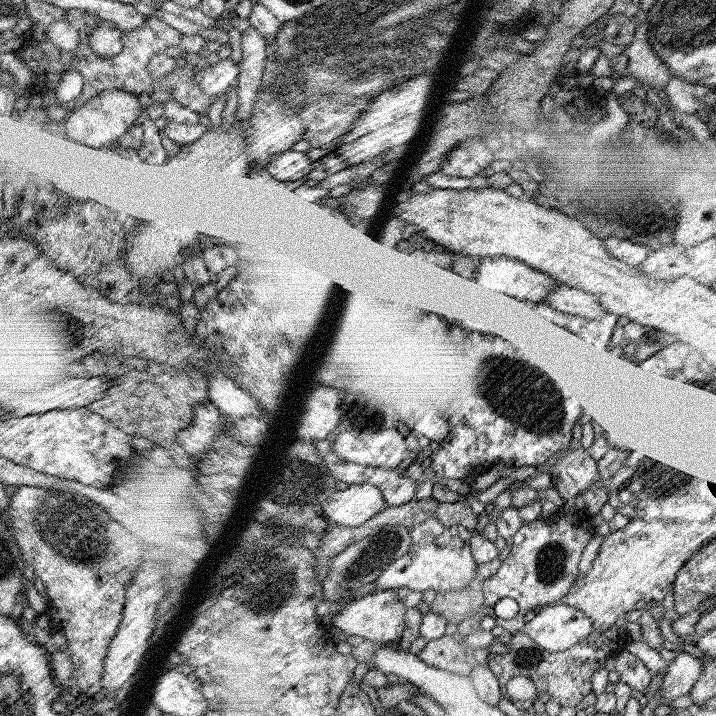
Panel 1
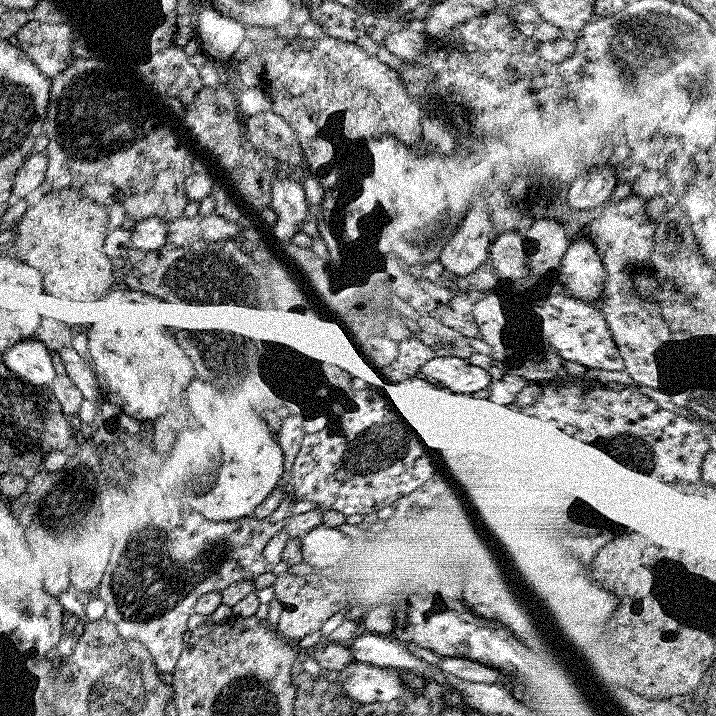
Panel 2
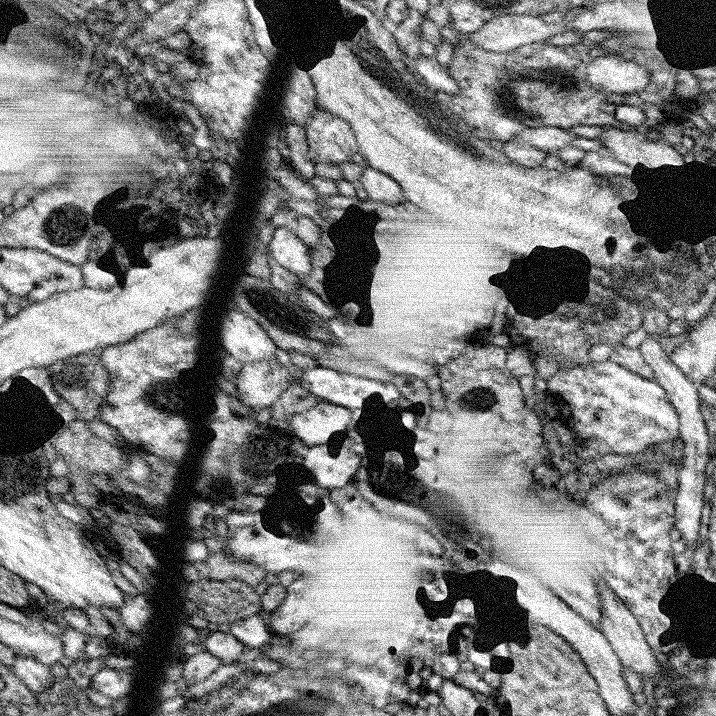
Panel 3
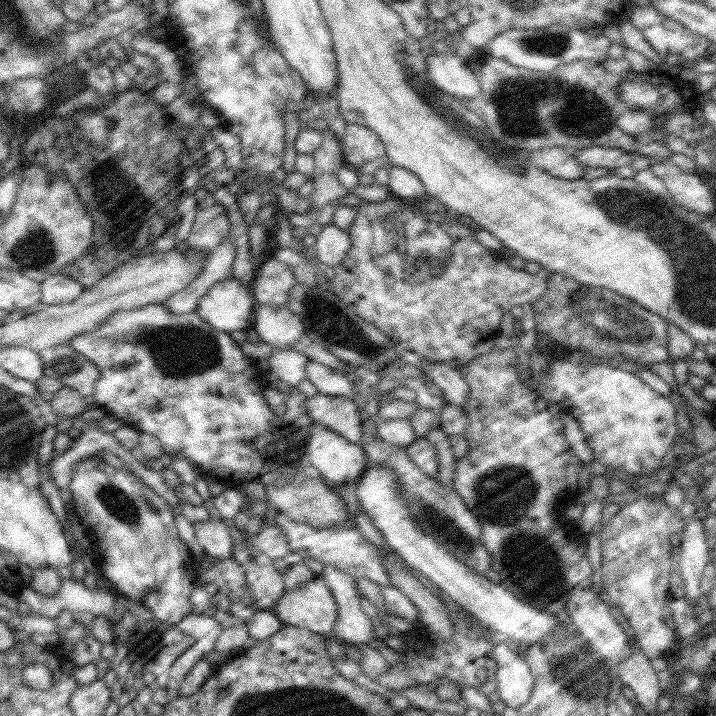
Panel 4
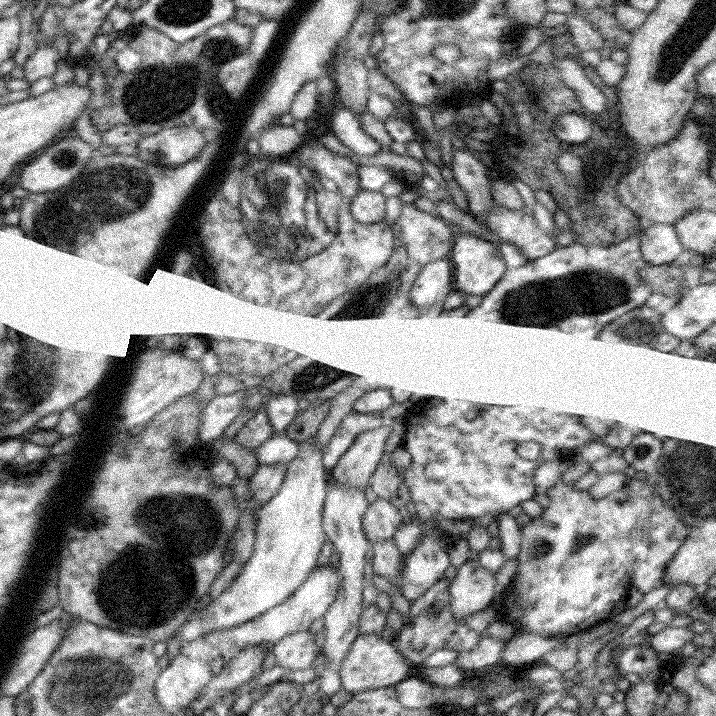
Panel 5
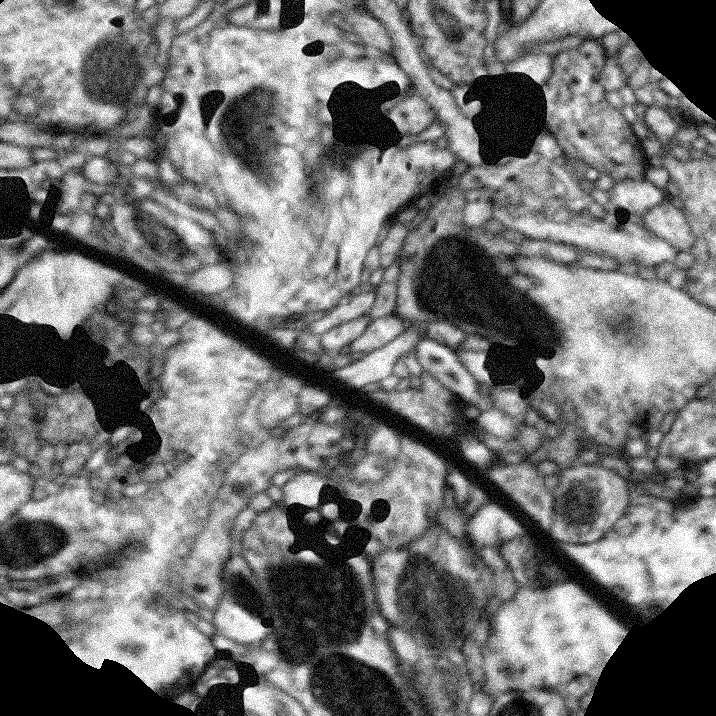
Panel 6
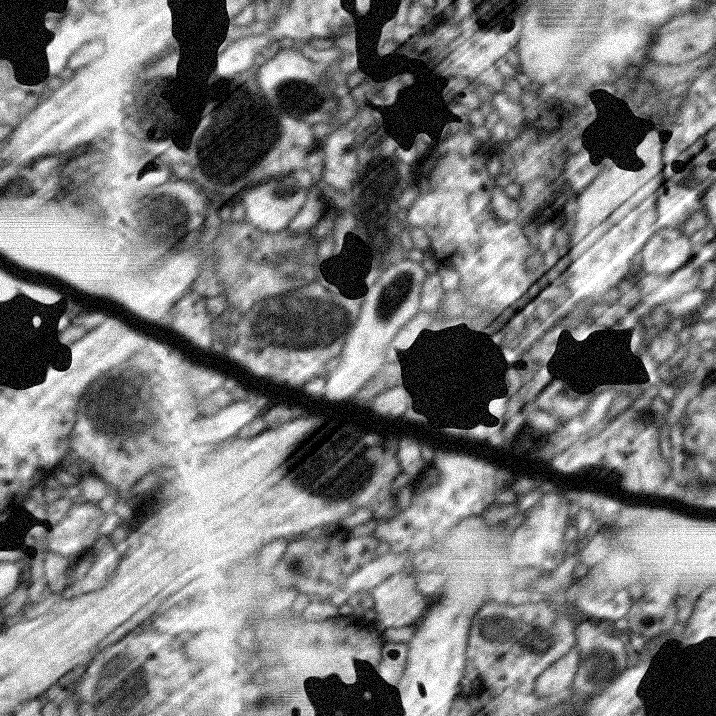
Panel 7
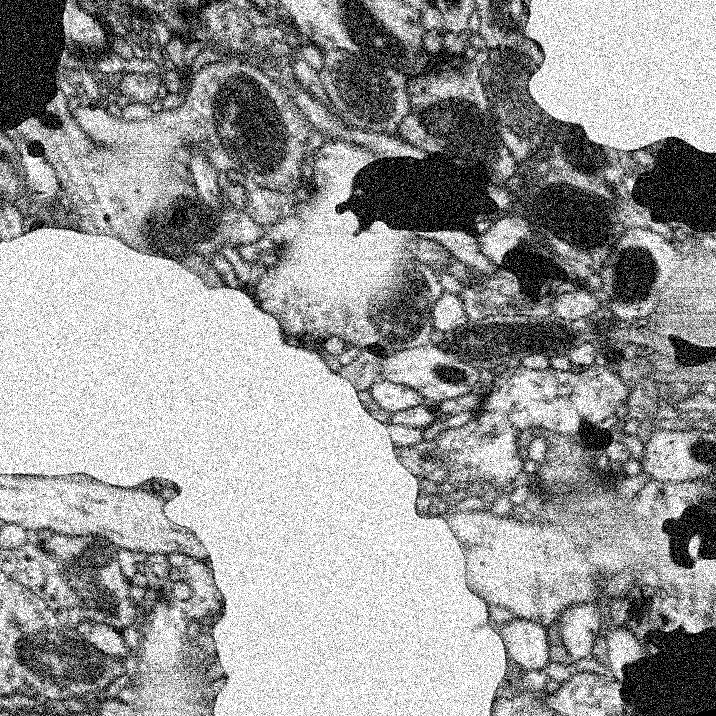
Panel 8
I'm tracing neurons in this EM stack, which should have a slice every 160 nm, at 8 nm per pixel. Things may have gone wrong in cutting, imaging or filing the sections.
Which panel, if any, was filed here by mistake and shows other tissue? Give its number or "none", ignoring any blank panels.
2

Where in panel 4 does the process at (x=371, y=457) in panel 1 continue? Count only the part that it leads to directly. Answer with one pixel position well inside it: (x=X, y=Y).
(x=341, y=416)

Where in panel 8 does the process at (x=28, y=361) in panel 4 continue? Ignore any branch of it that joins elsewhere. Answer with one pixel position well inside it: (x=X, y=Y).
(x=594, y=703)

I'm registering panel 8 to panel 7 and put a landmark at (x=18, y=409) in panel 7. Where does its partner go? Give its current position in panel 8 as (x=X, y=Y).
(x=224, y=12)

